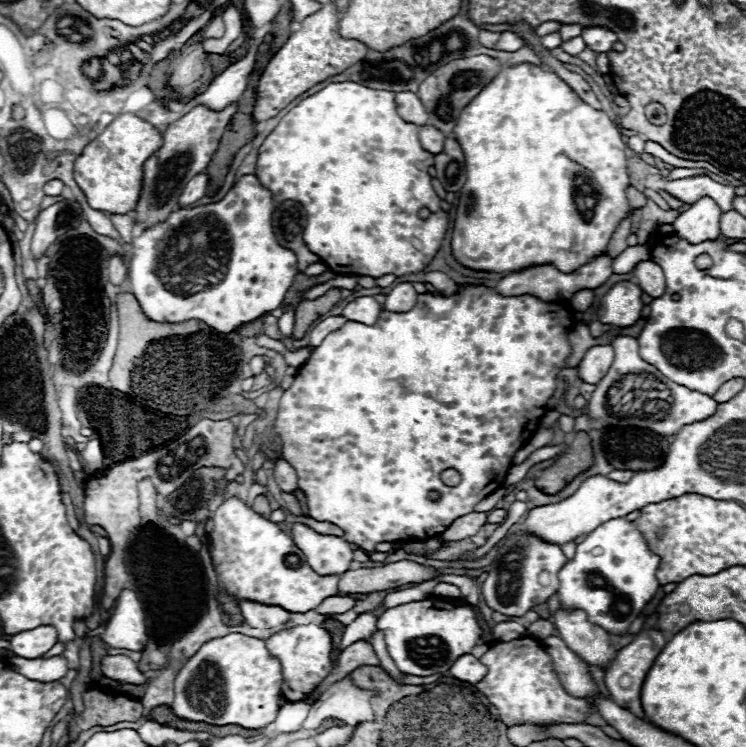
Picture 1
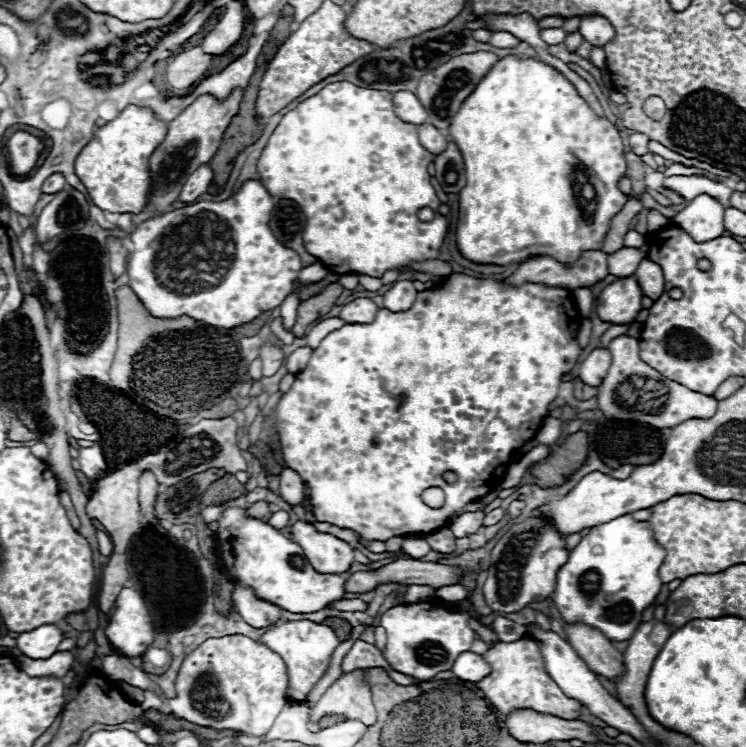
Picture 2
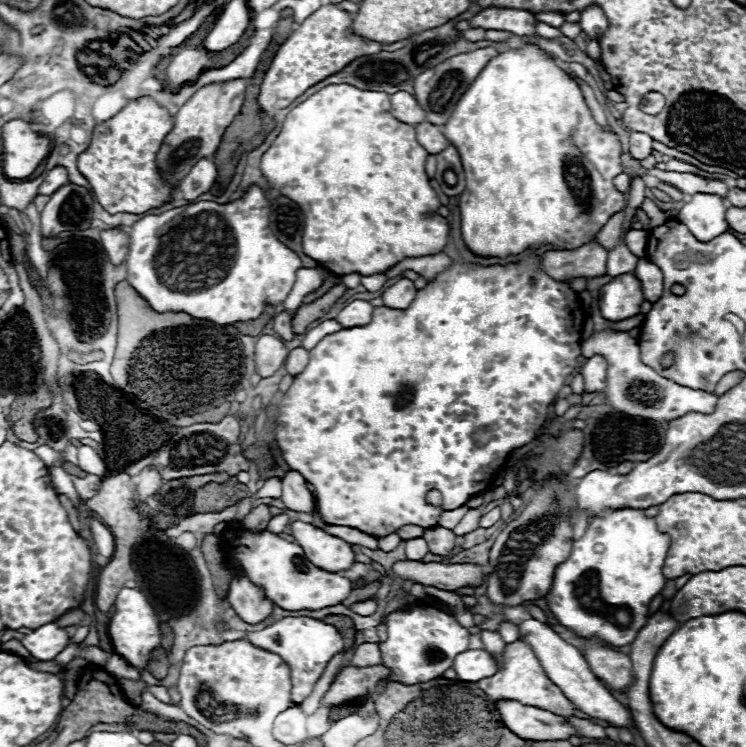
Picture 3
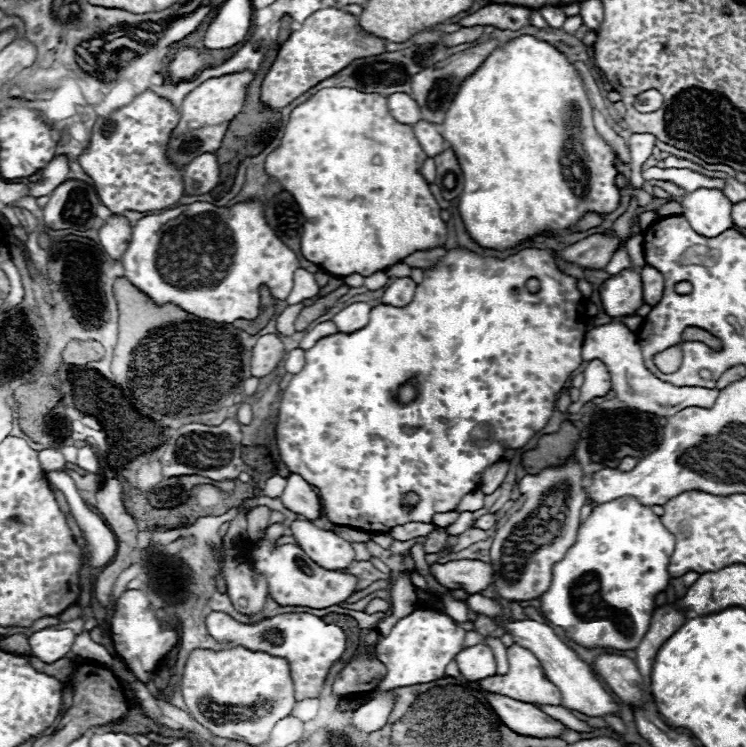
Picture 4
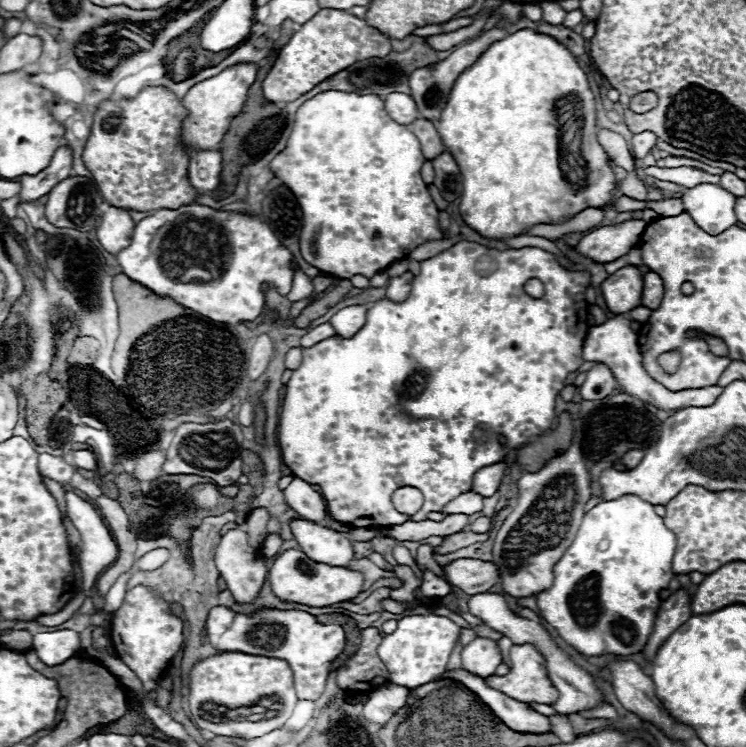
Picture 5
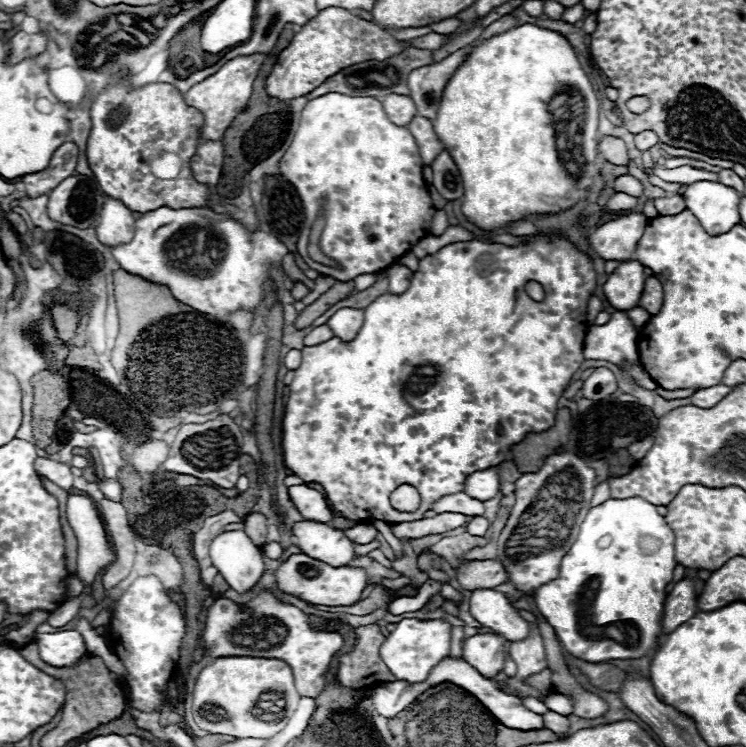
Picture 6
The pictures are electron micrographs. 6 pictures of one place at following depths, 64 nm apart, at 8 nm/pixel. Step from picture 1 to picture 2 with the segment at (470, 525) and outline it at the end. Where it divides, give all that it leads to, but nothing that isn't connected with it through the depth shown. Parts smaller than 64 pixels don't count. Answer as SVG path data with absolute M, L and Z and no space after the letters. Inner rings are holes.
M466 512L466 514L462 514L462 516L456 518L456 522L450 526L450 532L456 538L470 536L470 534L474 534L482 526L484 516L486 516L486 512Z

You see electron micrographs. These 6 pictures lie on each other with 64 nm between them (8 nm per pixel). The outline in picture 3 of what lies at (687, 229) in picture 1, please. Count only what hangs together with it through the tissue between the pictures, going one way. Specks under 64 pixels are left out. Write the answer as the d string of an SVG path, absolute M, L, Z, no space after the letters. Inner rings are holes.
M694 194L680 208L676 220L682 220L696 240L712 240L728 230L726 204L716 194Z

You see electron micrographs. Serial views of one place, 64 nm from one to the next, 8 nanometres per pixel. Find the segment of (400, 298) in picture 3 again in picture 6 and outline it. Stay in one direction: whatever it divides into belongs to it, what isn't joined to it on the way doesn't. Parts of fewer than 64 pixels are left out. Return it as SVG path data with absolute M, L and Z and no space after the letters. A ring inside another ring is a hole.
M394 264L390 268L386 268L386 274L388 274L388 292L390 294L402 294L408 290L410 286L410 280L412 280L412 270L408 270L406 266L400 266L400 264Z

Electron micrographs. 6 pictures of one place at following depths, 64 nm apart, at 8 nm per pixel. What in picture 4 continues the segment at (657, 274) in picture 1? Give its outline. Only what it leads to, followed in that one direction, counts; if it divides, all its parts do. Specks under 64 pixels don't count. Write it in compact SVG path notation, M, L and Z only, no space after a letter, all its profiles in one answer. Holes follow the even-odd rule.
M646 264L644 268L638 270L640 278L642 278L642 288L644 288L644 302L650 304L650 306L656 306L662 298L662 290L664 290L664 280L662 280L662 274Z

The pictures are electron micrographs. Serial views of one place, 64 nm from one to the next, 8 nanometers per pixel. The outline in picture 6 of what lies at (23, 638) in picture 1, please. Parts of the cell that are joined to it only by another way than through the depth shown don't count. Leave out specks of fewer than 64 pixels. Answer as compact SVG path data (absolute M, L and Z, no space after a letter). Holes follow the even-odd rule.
M62 630L52 634L36 634L34 642L42 660L50 666L72 666L88 654L84 638L76 630Z

